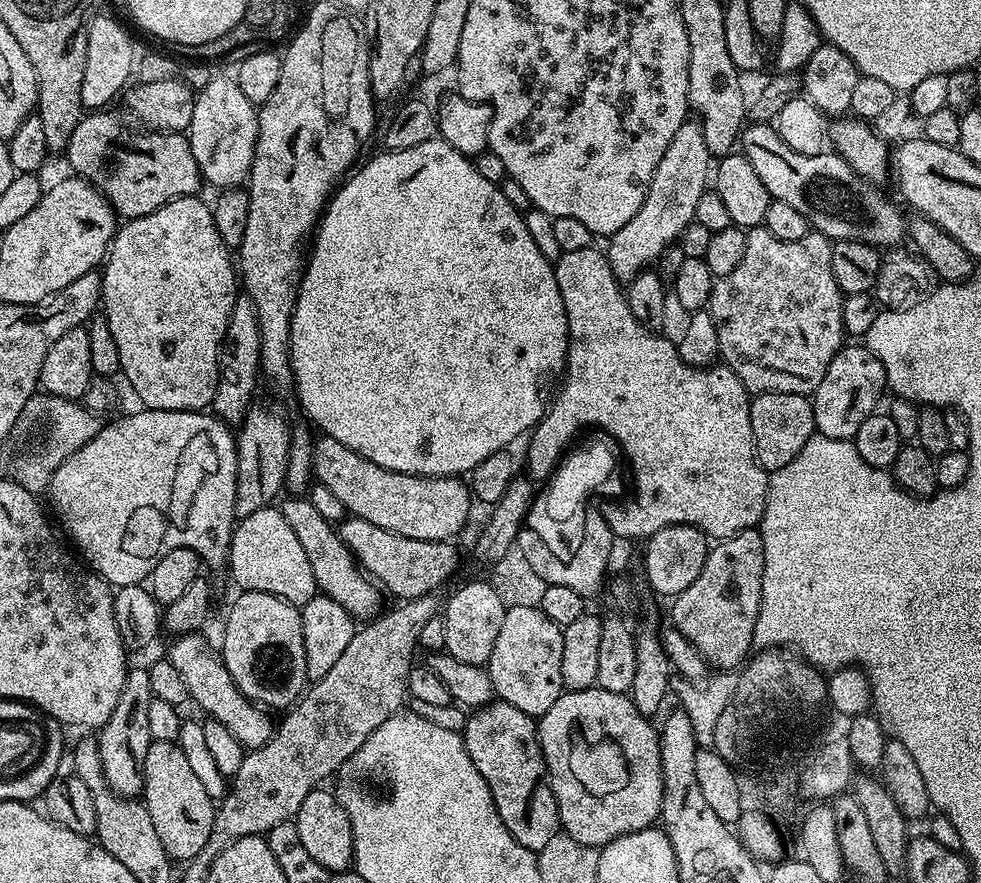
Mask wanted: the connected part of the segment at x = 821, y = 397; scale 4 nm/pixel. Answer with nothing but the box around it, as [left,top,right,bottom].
[811,346,888,440]

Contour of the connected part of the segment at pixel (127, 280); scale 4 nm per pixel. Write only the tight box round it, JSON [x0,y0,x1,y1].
[102,195,238,412]

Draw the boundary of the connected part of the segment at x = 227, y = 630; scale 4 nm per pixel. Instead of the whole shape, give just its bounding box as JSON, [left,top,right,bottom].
[222,591,309,710]

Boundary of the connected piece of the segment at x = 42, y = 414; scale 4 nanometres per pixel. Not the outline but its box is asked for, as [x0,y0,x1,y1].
[8,394,98,494]

